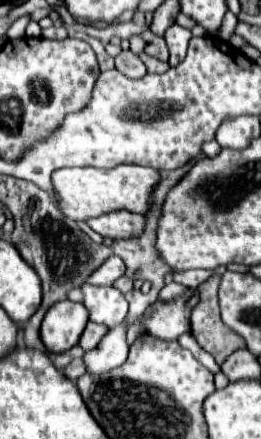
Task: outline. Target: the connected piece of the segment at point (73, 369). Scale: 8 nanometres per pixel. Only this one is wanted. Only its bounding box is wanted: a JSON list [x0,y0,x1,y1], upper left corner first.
[64,358,86,379]

